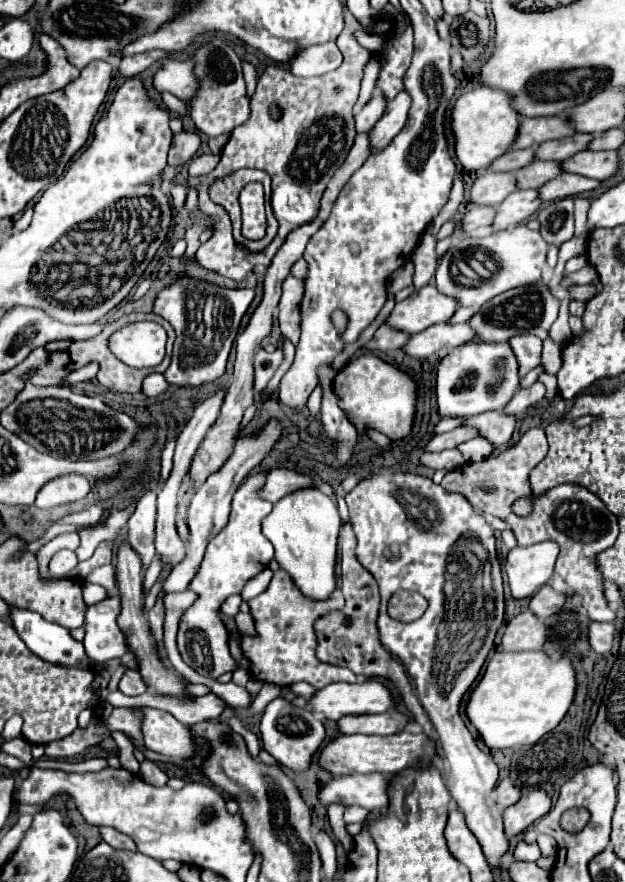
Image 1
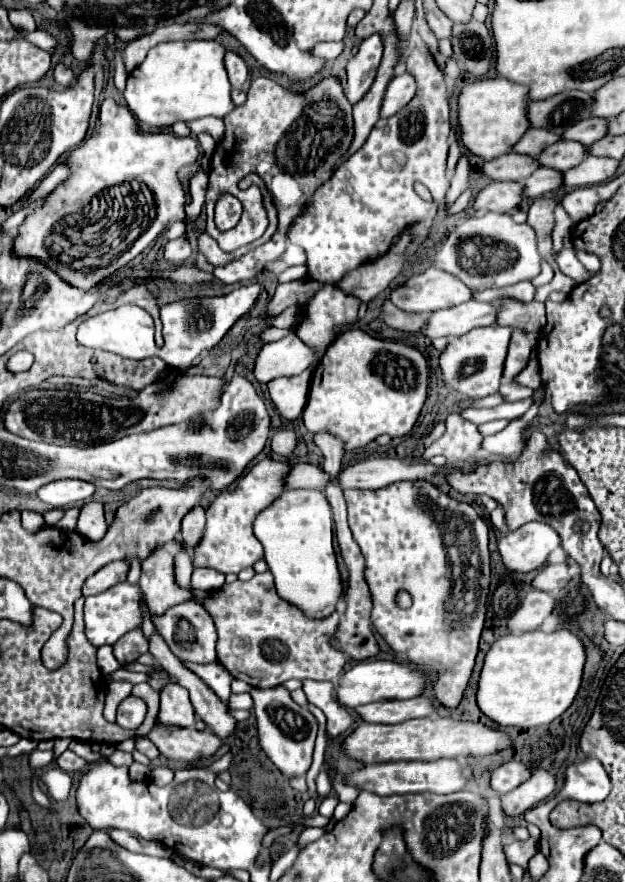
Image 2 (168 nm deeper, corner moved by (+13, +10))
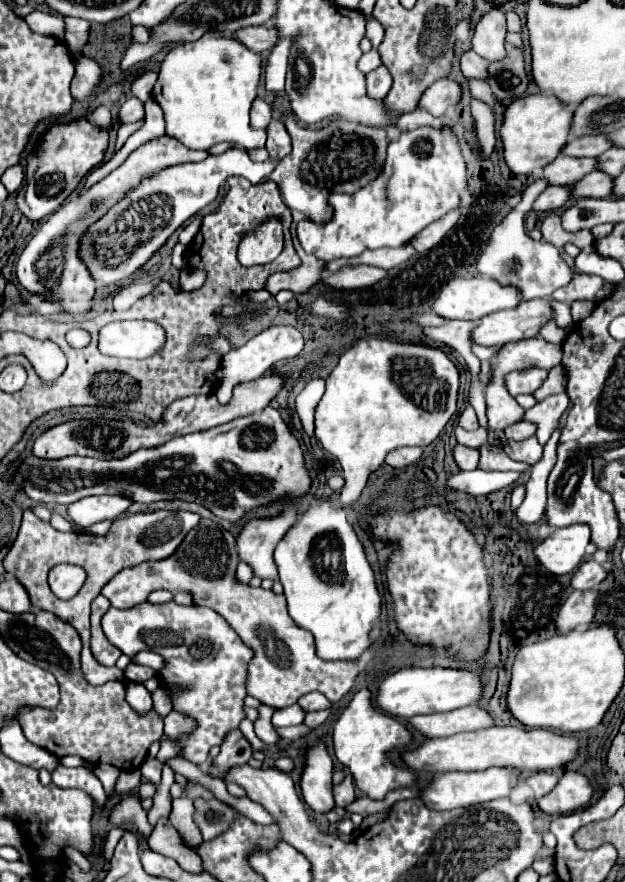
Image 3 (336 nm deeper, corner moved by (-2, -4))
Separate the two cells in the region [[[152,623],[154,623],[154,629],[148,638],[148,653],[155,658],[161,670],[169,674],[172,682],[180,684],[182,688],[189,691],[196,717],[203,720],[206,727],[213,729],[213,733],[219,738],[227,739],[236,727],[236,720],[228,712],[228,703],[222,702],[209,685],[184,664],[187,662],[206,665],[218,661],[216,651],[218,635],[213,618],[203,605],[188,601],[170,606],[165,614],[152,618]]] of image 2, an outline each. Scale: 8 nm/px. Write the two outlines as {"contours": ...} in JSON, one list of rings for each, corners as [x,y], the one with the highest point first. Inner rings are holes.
{"contours":[[[[188,601],[170,606],[165,614],[152,618],[152,623],[154,623],[154,627],[157,627],[157,631],[163,635],[165,643],[169,646],[171,652],[182,661],[200,665],[218,661],[216,626],[209,612],[200,603]]],[[[154,627],[153,632],[150,633],[148,642],[148,653],[155,658],[156,662],[161,666],[161,670],[169,674],[172,682],[180,684],[182,688],[189,691],[191,705],[193,706],[196,717],[201,721],[203,720],[207,725],[206,727],[213,729],[213,733],[217,734],[219,738],[222,740],[227,739],[236,727],[236,720],[228,712],[228,703],[222,702],[202,678],[199,678],[191,669],[186,668],[184,661],[171,652],[171,649],[165,643],[163,635],[157,631],[157,627]]]]}

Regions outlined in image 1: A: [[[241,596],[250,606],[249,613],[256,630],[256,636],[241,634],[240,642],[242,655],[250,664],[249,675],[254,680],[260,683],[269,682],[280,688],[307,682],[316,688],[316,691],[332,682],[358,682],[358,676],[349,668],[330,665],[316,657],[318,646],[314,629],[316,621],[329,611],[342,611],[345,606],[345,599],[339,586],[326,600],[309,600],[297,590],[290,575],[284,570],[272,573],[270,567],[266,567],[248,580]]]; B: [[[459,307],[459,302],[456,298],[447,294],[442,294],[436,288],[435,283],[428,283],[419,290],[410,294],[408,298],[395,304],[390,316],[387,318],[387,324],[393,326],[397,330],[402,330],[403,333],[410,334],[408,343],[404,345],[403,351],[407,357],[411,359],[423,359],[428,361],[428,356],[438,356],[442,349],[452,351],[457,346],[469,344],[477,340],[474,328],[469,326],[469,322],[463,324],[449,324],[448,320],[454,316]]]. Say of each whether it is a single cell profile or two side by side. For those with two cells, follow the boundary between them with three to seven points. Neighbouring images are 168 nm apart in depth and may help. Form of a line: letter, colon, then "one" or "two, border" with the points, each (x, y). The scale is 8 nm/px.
A: two, border (273, 573), (267, 586), (257, 595), (246, 600)
B: two, border (447, 323), (439, 322), (432, 324), (411, 335)

